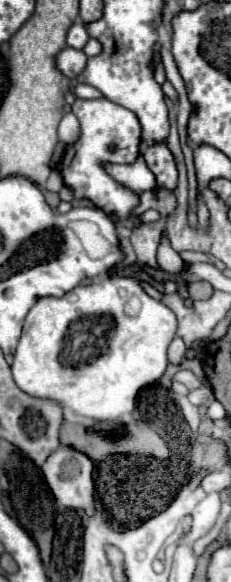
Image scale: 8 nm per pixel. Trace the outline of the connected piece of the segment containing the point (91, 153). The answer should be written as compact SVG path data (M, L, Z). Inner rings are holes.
M77 98L73 102L73 114L81 122L81 138L67 148L67 154L61 162L61 174L65 178L65 184L73 190L75 198L89 198L107 214L125 220L139 206L139 194L133 194L133 190L121 186L121 182L109 178L103 164L135 162L141 144L141 126L137 122L137 116L131 110L125 110L123 106L109 102L107 98ZM109 146L115 146L115 152L109 152Z

